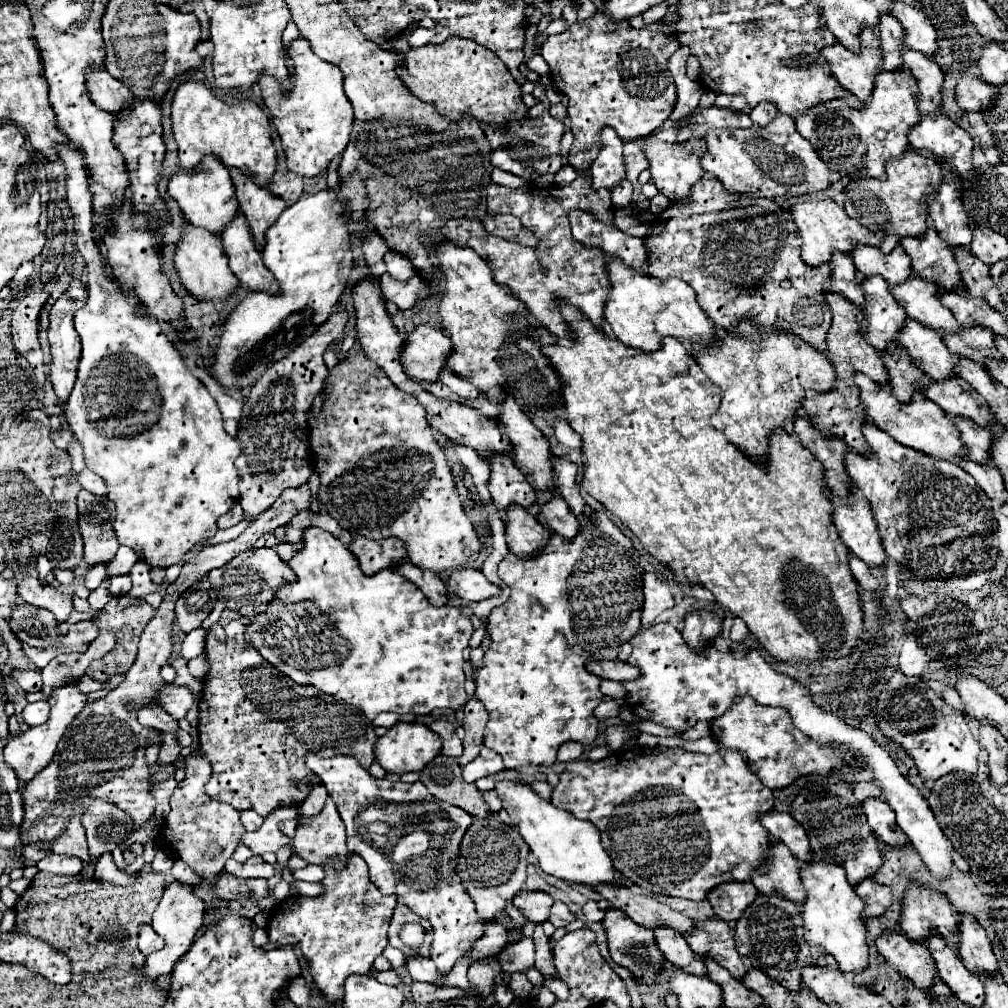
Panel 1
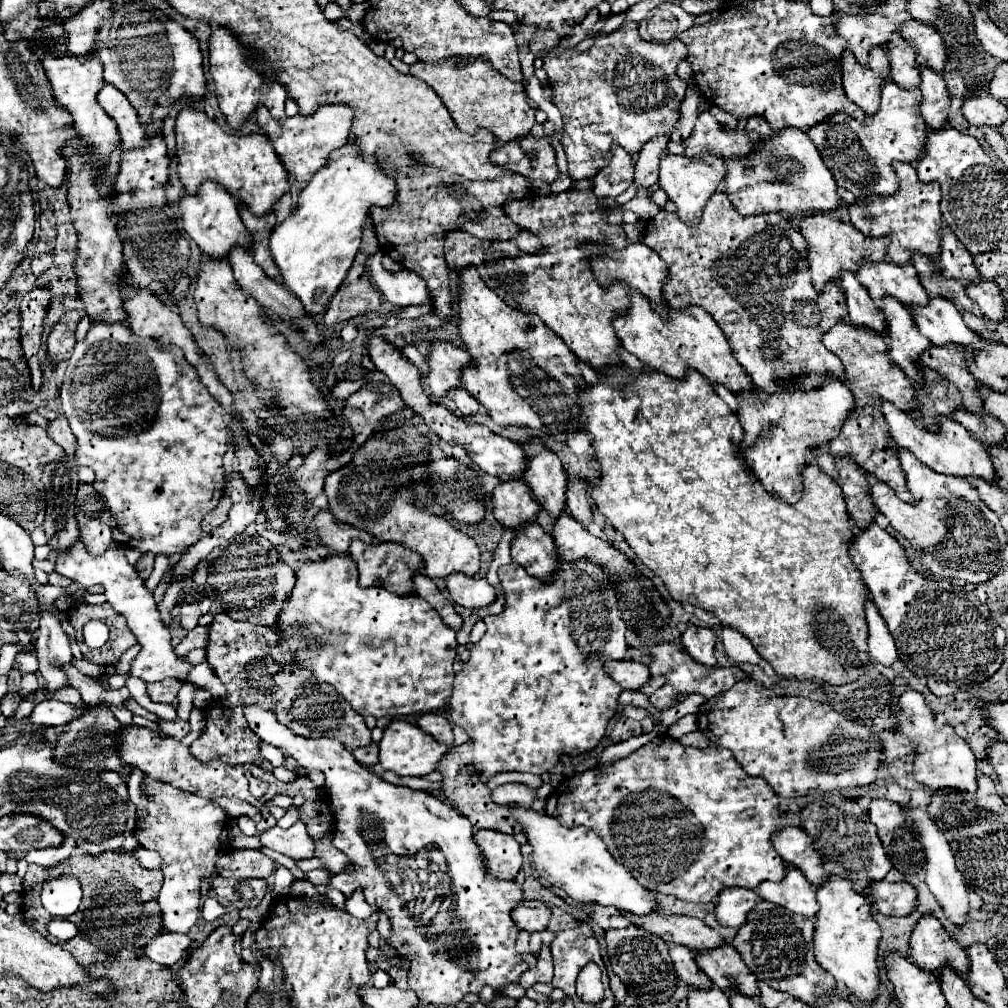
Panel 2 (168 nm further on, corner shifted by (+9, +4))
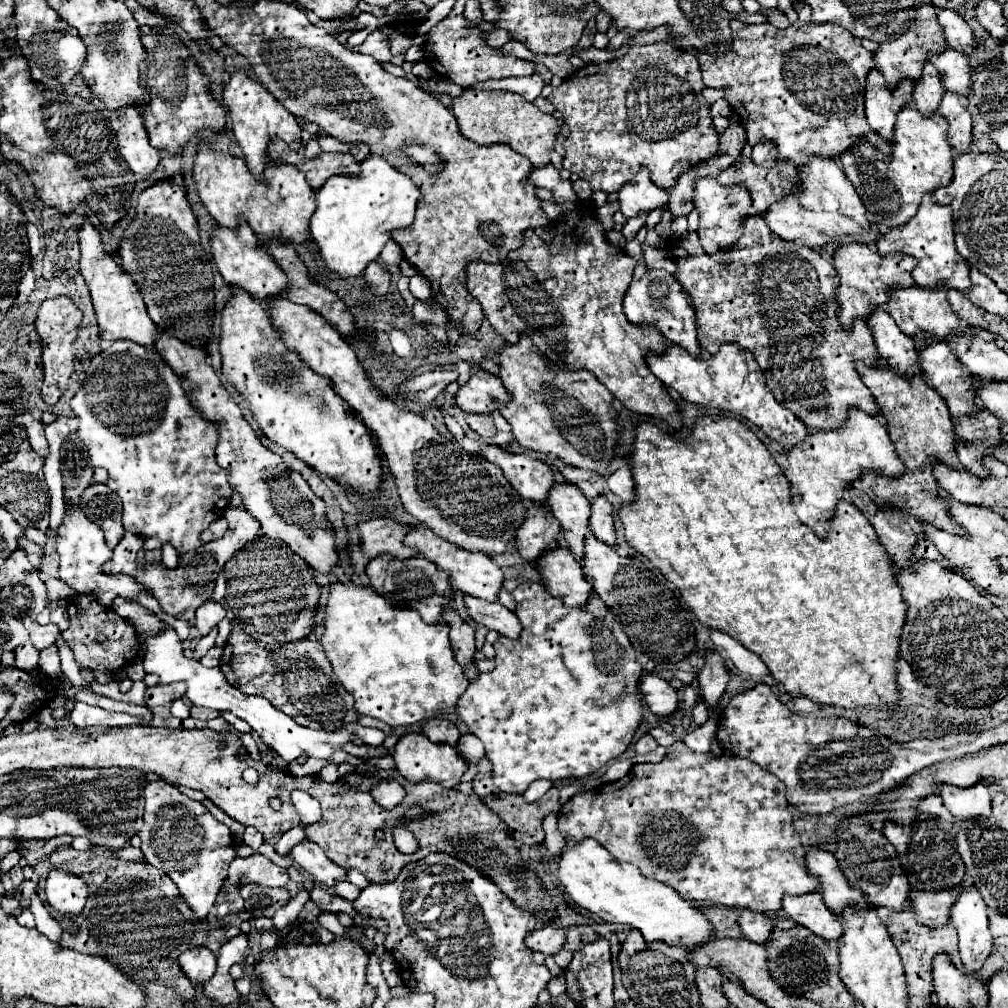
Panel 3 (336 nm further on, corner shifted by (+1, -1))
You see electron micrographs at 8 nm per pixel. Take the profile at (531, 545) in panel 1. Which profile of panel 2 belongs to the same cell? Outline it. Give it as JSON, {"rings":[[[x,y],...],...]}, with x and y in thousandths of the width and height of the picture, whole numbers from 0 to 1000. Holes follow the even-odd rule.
{"rings":[[[521,518],[513,524],[507,538],[507,554],[521,562],[523,569],[537,575],[545,573],[545,569],[553,563],[551,538],[533,518]]]}

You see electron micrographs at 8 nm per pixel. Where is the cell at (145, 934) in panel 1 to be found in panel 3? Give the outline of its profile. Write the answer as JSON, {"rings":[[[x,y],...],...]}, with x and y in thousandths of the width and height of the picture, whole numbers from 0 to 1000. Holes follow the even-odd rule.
{"rings":[[[193,939],[178,949],[178,957],[182,959],[191,977],[203,977],[213,965],[215,951],[205,939]]]}

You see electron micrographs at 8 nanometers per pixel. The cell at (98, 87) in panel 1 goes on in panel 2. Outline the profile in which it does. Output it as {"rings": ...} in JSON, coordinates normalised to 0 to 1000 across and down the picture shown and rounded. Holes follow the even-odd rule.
{"rings":[[[104,81],[96,93],[96,101],[104,111],[110,113],[110,117],[114,117],[122,147],[128,149],[128,147],[142,145],[144,129],[136,117],[134,107],[128,103],[128,99],[124,97],[122,91],[118,91],[114,85]]]}

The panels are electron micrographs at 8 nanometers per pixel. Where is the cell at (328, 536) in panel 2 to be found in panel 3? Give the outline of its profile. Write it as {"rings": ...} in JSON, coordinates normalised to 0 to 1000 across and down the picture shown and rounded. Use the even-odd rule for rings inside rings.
{"rings":[[[378,513],[358,519],[356,525],[360,529],[360,547],[368,555],[380,549],[388,549],[390,553],[398,553],[398,555],[406,555],[414,551],[414,547],[400,541],[400,533],[408,527],[408,521],[404,519]]]}

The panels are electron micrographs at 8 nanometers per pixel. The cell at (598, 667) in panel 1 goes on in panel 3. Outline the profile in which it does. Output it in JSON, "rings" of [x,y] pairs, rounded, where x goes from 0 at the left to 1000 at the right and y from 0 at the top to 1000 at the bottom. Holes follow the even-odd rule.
{"rings":[[[638,670],[634,676],[634,686],[652,711],[666,711],[674,703],[672,686],[652,670]]]}

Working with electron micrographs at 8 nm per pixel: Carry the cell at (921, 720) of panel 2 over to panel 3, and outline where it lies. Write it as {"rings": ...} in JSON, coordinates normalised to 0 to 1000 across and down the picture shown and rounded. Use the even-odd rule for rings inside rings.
{"rings":[[[969,777],[961,783],[934,779],[934,793],[938,801],[949,814],[959,814],[967,811],[981,811],[983,809],[983,789],[977,777]]]}

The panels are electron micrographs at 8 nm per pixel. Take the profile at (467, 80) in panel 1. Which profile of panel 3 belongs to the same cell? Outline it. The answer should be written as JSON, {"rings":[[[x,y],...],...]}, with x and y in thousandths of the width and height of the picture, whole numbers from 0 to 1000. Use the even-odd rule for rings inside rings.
{"rings":[[[459,90],[459,94],[449,100],[455,130],[463,138],[471,140],[473,144],[501,142],[509,150],[525,156],[531,166],[547,162],[545,150],[551,148],[551,136],[555,132],[555,120],[549,114],[535,110],[529,102],[505,90]]]}

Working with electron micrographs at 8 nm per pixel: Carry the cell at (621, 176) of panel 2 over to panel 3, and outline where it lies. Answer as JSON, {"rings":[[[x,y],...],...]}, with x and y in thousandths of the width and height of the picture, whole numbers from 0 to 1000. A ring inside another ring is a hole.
{"rings":[[[636,168],[632,172],[632,180],[622,182],[616,186],[614,189],[614,201],[616,201],[616,209],[622,217],[632,215],[634,211],[646,211],[648,207],[656,207],[664,203],[664,193],[660,188],[654,188],[648,178],[646,172],[642,168]]]}

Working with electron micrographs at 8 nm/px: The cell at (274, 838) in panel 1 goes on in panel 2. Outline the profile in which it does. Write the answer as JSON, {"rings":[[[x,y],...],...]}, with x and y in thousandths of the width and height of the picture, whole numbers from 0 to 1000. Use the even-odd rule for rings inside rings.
{"rings":[[[295,813],[289,821],[281,823],[277,819],[261,823],[255,827],[259,833],[261,841],[279,845],[291,853],[299,853],[299,851],[309,851],[311,849],[311,833],[305,827],[305,819]]]}

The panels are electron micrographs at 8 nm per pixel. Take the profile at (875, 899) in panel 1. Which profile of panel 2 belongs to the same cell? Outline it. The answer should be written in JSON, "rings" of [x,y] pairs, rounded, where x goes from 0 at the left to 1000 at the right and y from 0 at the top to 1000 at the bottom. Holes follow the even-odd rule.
{"rings":[[[872,873],[872,875],[862,877],[862,881],[858,883],[858,889],[862,891],[864,901],[874,907],[900,909],[908,901],[910,885],[900,875],[884,877],[884,875]]]}

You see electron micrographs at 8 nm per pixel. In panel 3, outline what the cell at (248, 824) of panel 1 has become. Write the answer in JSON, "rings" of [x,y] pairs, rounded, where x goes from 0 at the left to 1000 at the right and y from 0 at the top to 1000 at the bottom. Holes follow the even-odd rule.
{"rings":[[[245,820],[245,822],[243,822],[241,834],[243,834],[243,838],[247,838],[247,840],[251,840],[251,842],[255,842],[255,840],[259,840],[259,838],[263,836],[263,834],[261,834],[261,828],[259,828],[253,820]]]}

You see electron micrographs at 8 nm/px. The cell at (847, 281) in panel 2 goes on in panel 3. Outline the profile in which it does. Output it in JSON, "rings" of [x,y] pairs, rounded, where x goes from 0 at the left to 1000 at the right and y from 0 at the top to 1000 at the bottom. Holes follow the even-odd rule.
{"rings":[[[870,305],[860,316],[860,322],[864,322],[872,352],[882,360],[882,364],[890,366],[892,372],[914,372],[912,352],[906,344],[906,336],[902,336],[902,332],[896,328],[890,328],[890,322],[880,309]]]}

